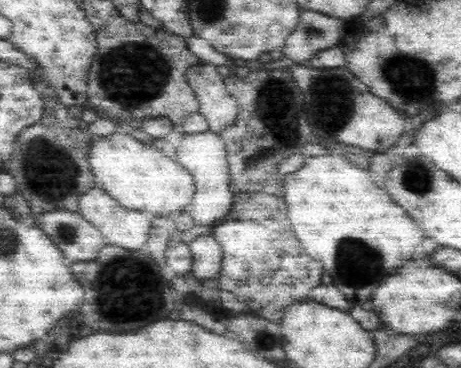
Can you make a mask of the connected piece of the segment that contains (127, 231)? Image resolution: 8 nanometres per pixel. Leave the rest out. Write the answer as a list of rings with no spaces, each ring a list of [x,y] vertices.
[[[88,188],[82,196],[78,196],[78,206],[75,210],[84,220],[101,232],[105,244],[142,249],[143,244],[148,240],[151,217],[140,211],[127,211],[120,207],[116,199],[113,199],[104,189]]]

